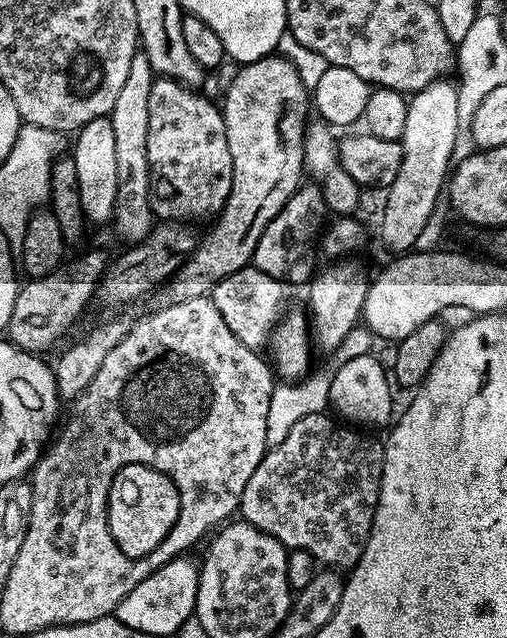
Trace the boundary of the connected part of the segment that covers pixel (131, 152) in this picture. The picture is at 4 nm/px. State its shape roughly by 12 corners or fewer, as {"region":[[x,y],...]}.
{"region":[[132,56],[112,104],[116,204],[112,227],[145,242],[150,209],[148,56]]}

